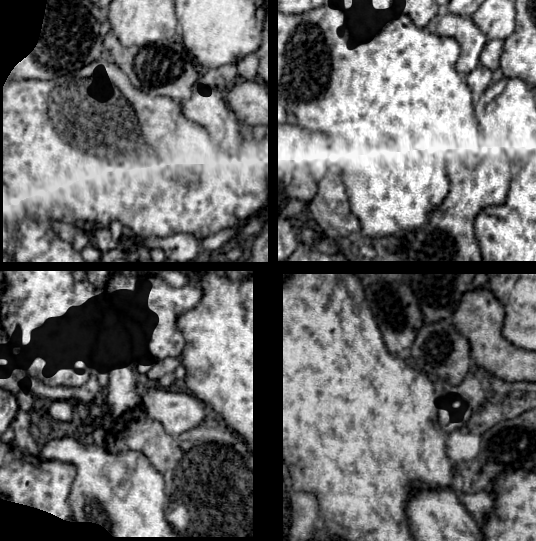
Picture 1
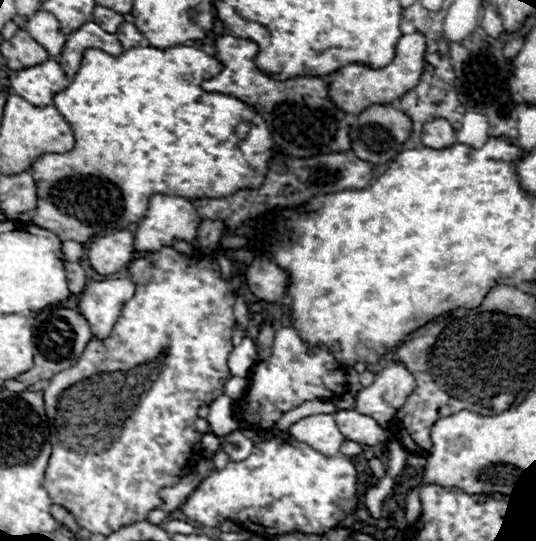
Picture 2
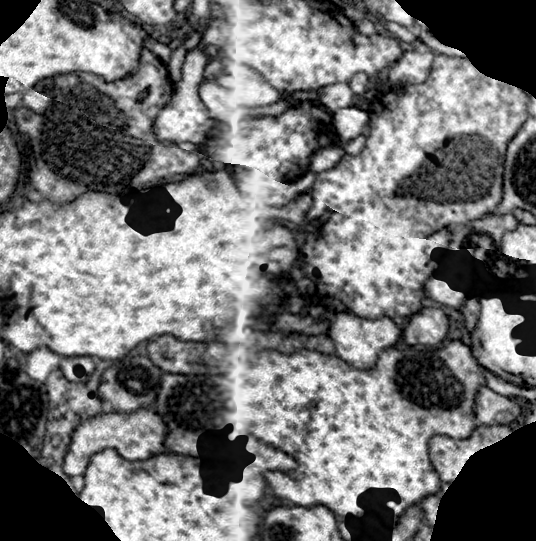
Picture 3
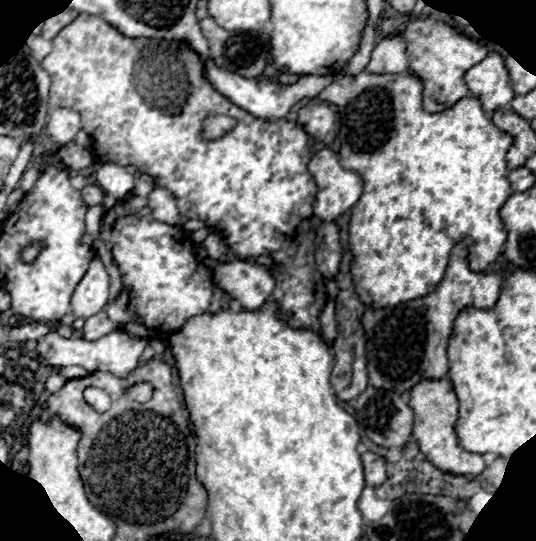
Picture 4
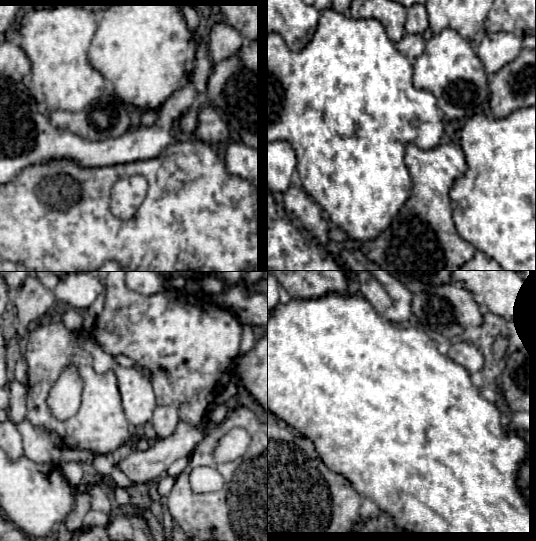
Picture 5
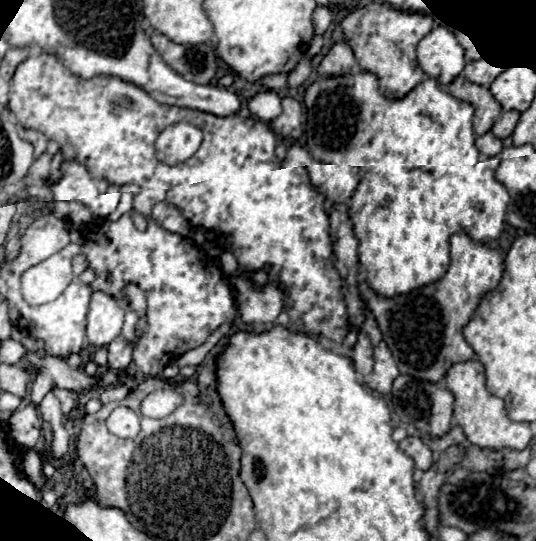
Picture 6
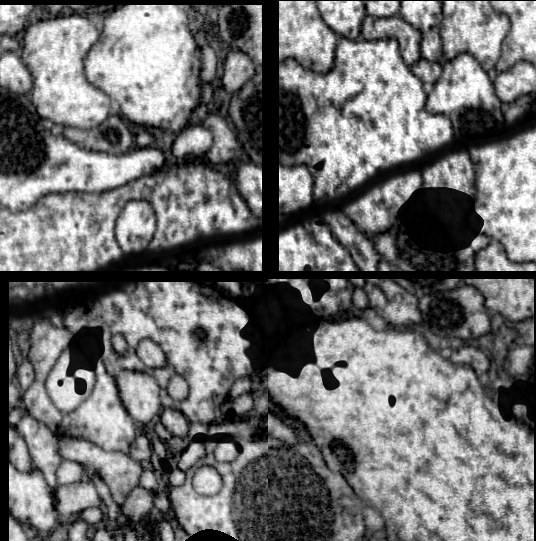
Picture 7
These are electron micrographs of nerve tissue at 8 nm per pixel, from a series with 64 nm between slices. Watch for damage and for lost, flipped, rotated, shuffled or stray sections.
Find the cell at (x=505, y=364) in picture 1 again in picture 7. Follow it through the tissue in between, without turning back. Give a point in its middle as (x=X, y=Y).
(x=513, y=294)

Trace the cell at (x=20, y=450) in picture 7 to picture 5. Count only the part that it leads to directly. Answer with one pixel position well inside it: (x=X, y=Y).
(x=6, y=435)

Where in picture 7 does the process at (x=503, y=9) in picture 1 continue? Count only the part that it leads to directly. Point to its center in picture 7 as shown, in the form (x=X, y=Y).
(x=422, y=9)

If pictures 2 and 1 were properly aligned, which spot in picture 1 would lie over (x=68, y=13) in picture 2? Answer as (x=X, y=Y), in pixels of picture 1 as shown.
(x=487, y=15)

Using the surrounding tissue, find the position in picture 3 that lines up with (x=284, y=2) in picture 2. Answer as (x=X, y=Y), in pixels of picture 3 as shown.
(x=192, y=536)

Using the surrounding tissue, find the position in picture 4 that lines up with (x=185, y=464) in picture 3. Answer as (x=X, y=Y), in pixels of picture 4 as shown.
(x=458, y=350)

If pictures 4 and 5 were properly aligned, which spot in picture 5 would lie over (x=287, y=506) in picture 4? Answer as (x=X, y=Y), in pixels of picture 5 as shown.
(x=418, y=438)

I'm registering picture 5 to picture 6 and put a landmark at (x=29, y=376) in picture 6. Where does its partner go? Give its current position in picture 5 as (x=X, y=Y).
(x=98, y=485)

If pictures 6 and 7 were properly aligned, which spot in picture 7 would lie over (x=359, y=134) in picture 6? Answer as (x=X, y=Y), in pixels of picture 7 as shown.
(x=307, y=117)

